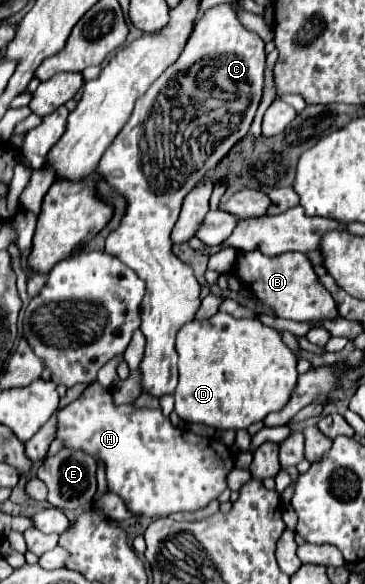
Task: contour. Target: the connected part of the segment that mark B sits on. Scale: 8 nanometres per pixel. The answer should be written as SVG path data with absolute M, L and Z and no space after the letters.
M252 250L252 252L240 252L234 264L234 276L248 288L252 290L252 294L264 304L270 306L272 310L276 310L278 318L288 318L288 320L296 320L296 322L310 322L312 328L308 330L308 340L316 346L326 346L326 342L330 340L330 332L324 326L316 326L318 322L326 322L326 320L336 320L338 308L336 302L332 298L332 294L320 284L312 262L308 260L306 254L302 252L292 252L292 254L280 254L280 260L272 260L266 258L260 250Z

